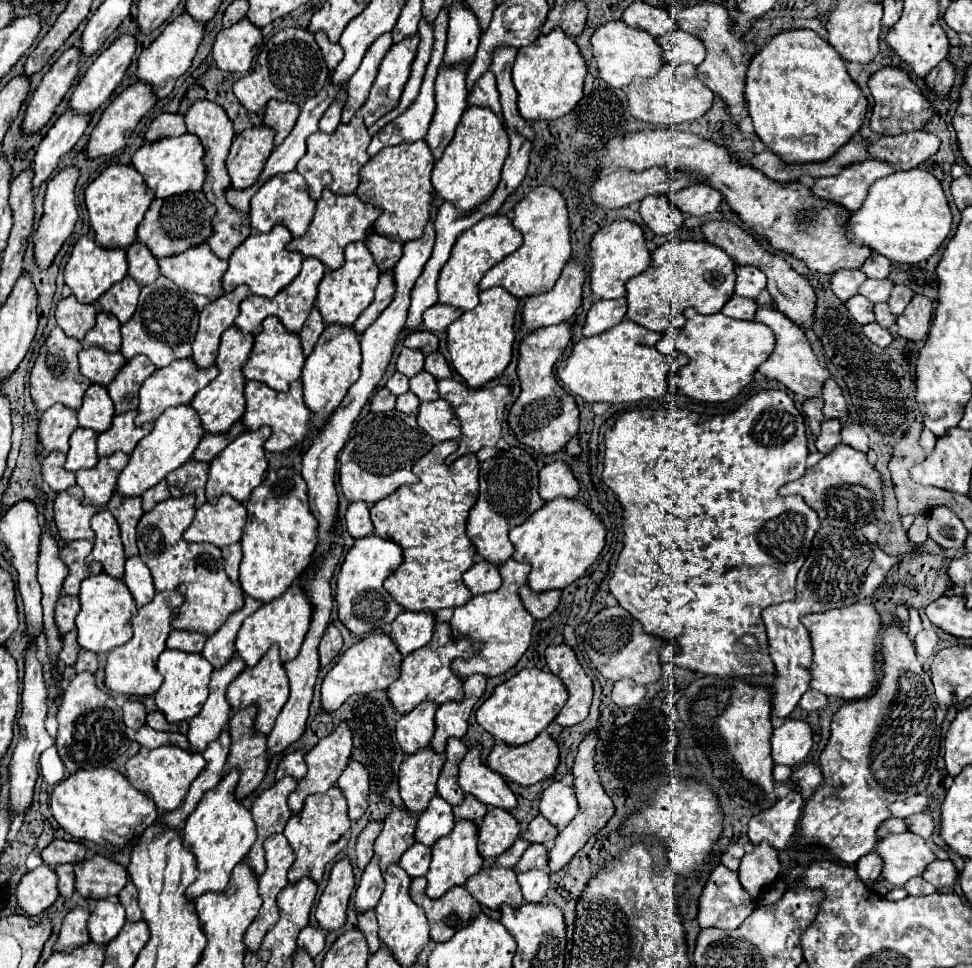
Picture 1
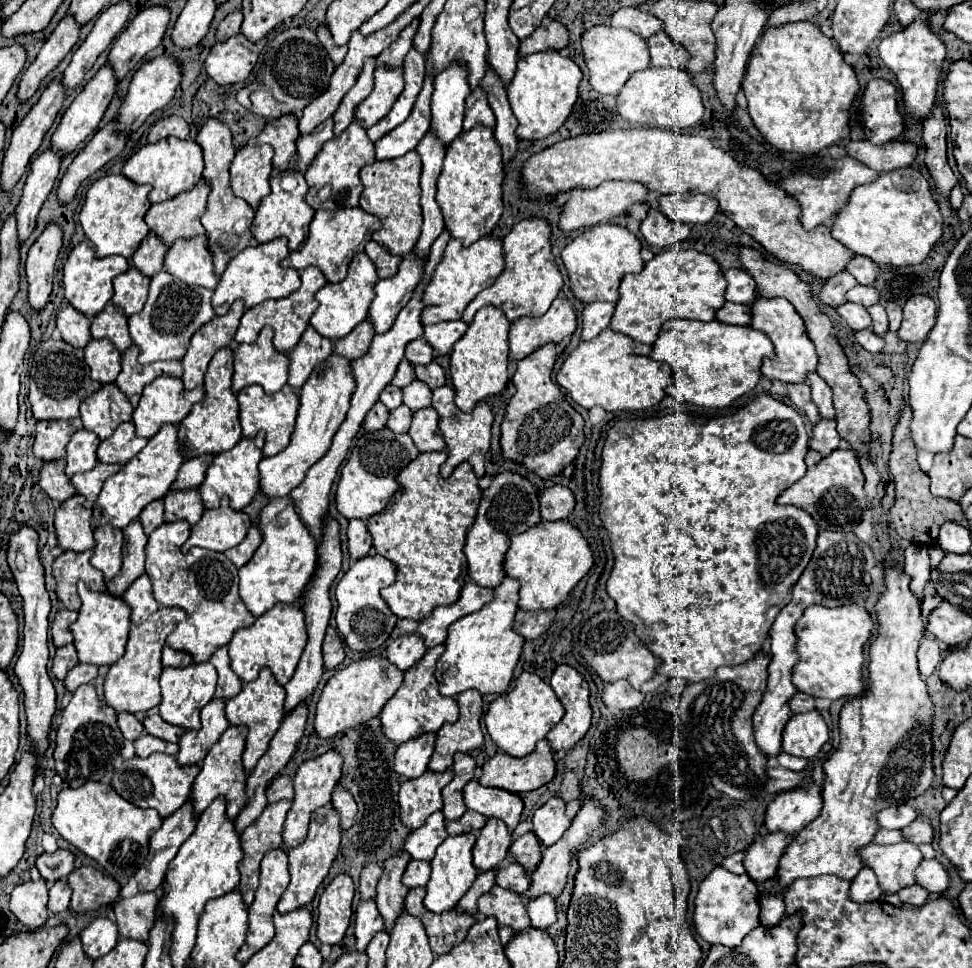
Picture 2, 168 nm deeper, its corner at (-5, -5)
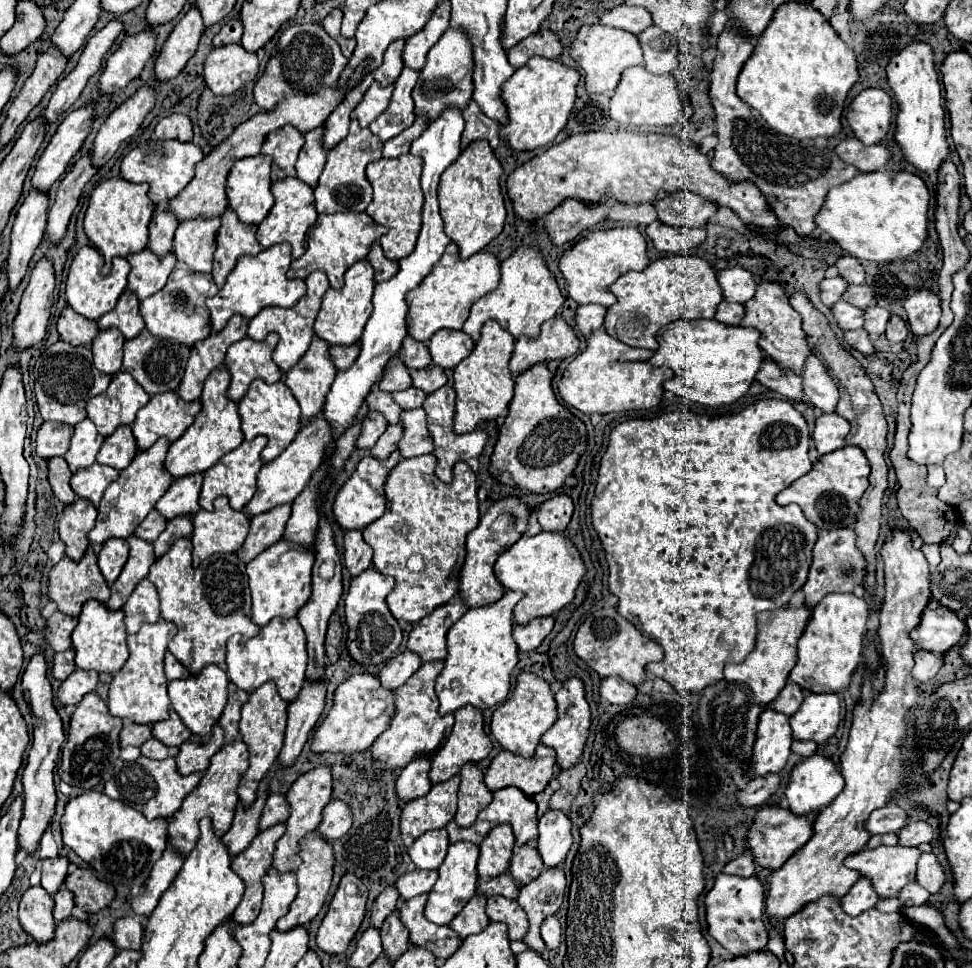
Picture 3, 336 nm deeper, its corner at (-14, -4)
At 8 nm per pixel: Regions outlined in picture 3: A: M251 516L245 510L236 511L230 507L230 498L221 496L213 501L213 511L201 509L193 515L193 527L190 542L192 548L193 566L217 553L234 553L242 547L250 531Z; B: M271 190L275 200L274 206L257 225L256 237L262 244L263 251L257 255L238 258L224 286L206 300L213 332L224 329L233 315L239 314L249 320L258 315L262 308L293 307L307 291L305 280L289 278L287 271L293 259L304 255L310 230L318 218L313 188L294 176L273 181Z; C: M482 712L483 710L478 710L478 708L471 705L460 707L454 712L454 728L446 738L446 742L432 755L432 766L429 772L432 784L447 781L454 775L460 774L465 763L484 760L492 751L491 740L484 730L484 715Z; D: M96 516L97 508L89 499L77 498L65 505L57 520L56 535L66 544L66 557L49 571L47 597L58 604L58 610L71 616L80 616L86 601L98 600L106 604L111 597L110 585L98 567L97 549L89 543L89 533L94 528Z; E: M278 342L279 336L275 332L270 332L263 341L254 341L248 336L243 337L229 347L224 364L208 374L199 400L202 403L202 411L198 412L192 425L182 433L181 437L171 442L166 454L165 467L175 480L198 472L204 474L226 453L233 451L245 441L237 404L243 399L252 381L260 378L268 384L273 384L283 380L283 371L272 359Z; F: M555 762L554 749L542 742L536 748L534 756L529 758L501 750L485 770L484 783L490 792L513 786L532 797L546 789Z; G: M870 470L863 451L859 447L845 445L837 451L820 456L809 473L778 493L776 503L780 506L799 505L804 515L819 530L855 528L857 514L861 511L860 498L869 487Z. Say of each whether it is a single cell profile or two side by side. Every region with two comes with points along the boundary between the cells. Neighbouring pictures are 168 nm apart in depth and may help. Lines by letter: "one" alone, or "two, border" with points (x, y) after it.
A: one
B: two, border (263, 248), (286, 241), (290, 245), (290, 254), (293, 258)
C: one
D: two, border (91, 545), (78, 560), (66, 556)
E: two, border (224, 363), (230, 373), (227, 394), (236, 404)
F: one
G: one

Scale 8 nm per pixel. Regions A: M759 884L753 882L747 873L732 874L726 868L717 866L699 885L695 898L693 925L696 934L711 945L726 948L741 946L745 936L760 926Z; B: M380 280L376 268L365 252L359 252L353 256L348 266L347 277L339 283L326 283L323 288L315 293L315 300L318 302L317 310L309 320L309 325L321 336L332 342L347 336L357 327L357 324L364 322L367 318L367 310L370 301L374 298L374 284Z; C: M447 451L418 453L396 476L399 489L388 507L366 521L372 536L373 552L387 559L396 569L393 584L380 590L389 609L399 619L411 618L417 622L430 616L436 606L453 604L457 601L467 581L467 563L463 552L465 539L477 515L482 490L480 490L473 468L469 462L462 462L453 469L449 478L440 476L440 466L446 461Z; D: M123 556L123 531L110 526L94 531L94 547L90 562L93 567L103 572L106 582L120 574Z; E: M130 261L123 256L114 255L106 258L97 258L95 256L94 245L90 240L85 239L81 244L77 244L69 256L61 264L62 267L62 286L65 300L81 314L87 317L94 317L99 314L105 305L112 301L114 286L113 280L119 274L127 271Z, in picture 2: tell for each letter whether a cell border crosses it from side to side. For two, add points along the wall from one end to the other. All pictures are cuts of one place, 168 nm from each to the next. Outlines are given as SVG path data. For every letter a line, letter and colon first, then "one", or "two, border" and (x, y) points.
A: one
B: one
C: one
D: one
E: one

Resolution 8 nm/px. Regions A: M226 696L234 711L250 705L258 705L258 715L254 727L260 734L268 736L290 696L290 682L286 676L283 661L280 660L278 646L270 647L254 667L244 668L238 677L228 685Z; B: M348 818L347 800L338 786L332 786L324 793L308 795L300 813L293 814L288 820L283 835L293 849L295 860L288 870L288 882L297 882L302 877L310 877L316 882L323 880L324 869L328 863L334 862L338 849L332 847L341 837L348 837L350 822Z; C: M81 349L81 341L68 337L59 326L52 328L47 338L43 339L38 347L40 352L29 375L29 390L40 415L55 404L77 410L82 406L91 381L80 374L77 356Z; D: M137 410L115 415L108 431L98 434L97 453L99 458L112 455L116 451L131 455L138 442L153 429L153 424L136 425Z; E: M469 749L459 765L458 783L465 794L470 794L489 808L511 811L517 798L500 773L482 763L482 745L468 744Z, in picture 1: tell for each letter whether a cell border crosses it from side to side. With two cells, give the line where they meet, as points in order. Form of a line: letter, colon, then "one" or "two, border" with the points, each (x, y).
A: one
B: one
C: one
D: one
E: one

